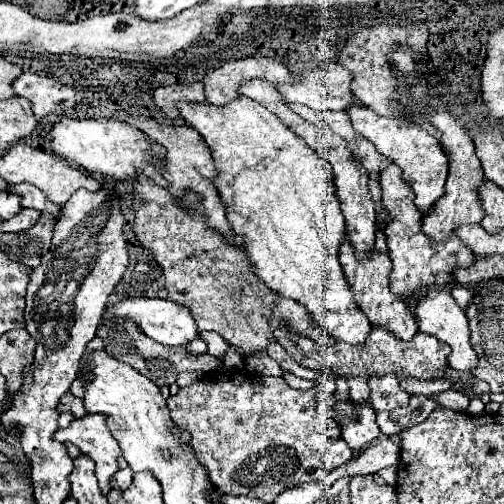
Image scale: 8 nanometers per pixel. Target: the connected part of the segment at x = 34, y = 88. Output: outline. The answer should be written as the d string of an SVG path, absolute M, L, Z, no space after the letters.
M21 74L13 82L13 90L17 96L27 98L33 104L33 112L37 120L43 120L45 116L65 116L73 112L77 106L77 92L61 84L59 80L37 76L37 74Z

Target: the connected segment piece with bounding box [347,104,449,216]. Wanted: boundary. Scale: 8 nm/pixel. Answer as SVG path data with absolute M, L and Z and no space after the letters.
M353 104L353 108L349 108L347 114L351 116L353 128L361 136L365 136L369 142L373 142L383 156L391 158L401 168L401 176L405 178L403 182L415 194L413 202L415 202L417 210L423 216L429 214L429 210L435 206L435 202L445 194L445 180L447 180L447 174L449 174L449 158L441 150L439 140L433 134L429 134L423 126L401 128L399 120L379 116L379 114L371 112L369 108L363 108L359 104Z

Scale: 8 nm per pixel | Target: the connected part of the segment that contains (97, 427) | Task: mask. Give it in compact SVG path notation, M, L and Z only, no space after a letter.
M87 414L79 420L73 420L67 428L59 428L53 434L53 440L71 442L85 456L89 456L95 462L101 492L109 494L109 482L117 472L117 458L121 456L121 448L117 440L113 440L113 434L105 424L105 416Z

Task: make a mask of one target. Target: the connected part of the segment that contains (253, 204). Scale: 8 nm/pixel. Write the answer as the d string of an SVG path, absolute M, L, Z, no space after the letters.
M247 96L233 100L233 104L227 104L225 108L217 108L207 102L177 104L177 108L185 122L193 126L211 148L211 156L217 164L217 190L225 200L233 232L241 236L245 252L257 268L257 276L275 294L301 304L321 332L331 334L337 340L345 340L347 344L365 344L371 324L367 316L353 306L353 294L339 264L339 246L345 242L345 218L341 216L333 176L325 160L321 160L275 114Z

